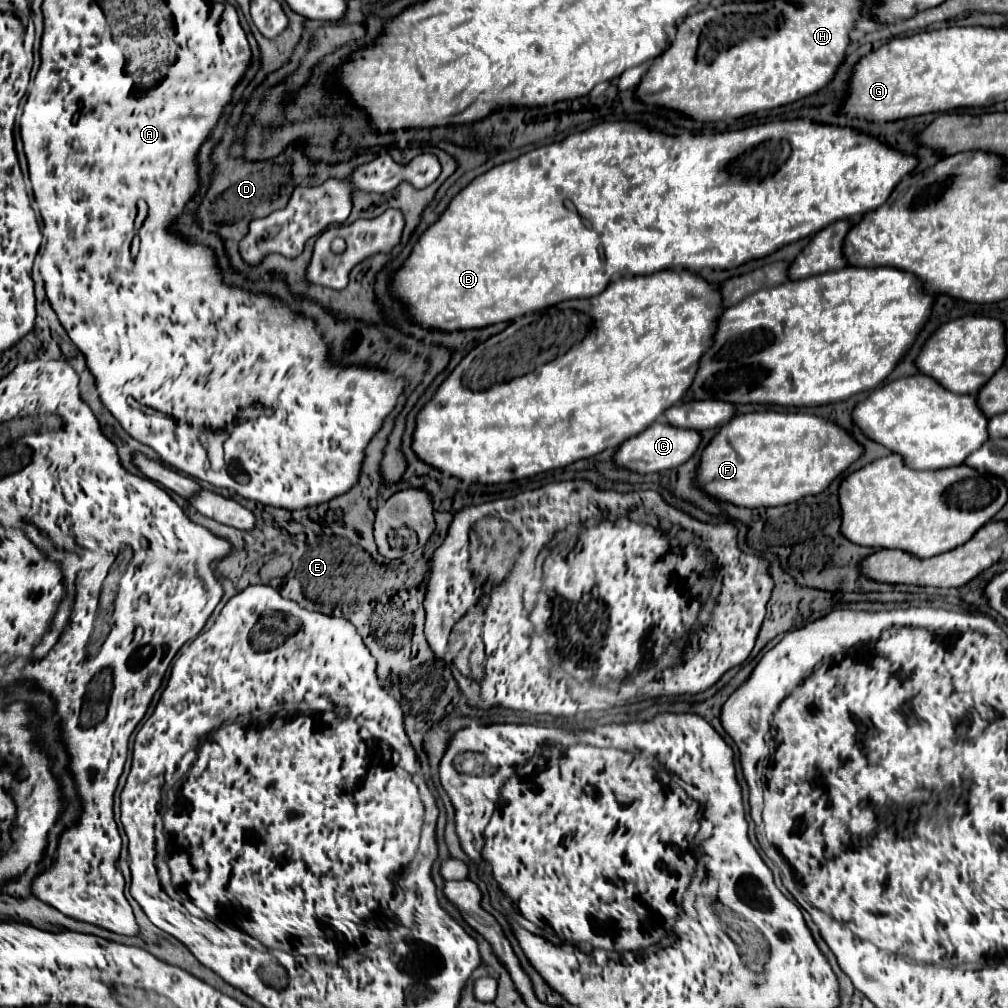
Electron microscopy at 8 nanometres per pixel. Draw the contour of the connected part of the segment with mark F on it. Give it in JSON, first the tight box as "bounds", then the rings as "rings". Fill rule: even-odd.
{"bounds":[698,410,864,508],"rings":[[[758,410],[732,418],[702,452],[698,486],[746,508],[768,508],[824,492],[834,478],[864,456],[864,446],[828,418],[804,412]]]}

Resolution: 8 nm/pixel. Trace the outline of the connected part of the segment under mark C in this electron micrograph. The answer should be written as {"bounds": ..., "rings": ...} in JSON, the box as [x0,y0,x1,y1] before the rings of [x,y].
{"bounds":[614,422,702,474],"rings":[[[654,422],[650,428],[646,428],[642,434],[626,440],[614,460],[618,466],[622,468],[630,468],[630,470],[636,470],[640,474],[648,474],[648,472],[658,472],[658,470],[666,470],[666,468],[674,468],[674,466],[680,466],[684,462],[688,462],[692,458],[692,454],[698,450],[702,442],[702,434],[696,432],[696,430],[690,430],[690,428],[676,428],[676,426],[670,426],[670,424],[664,424],[664,422]]]}

